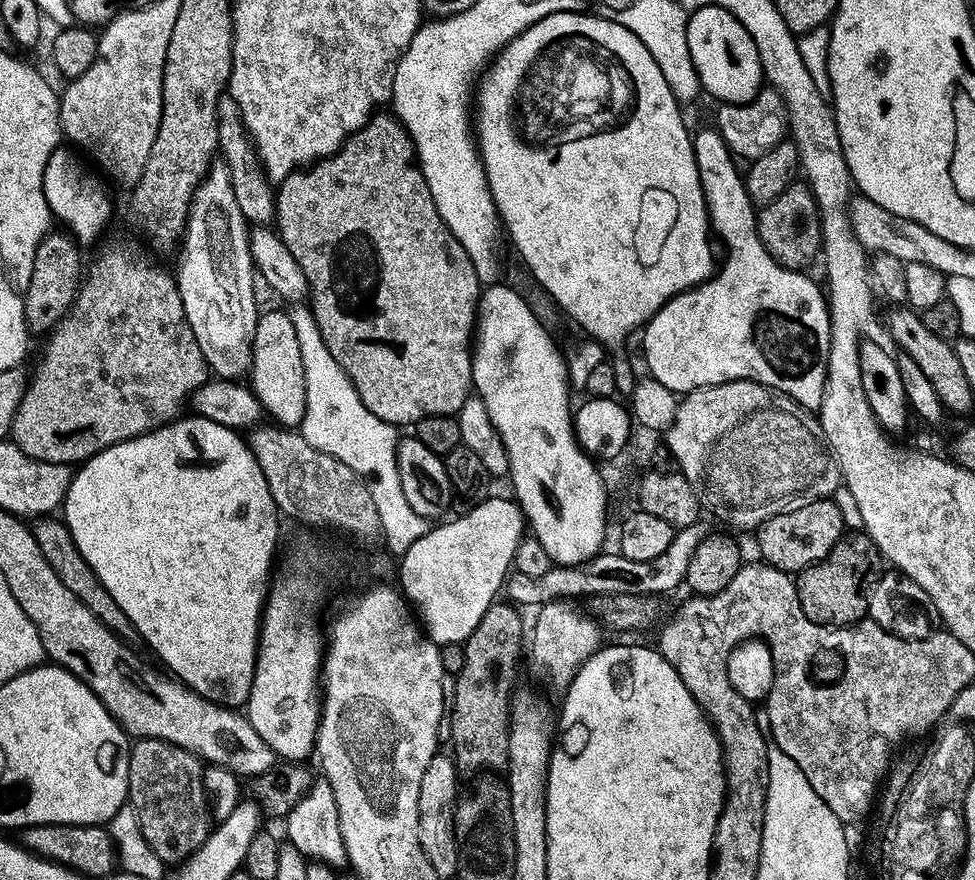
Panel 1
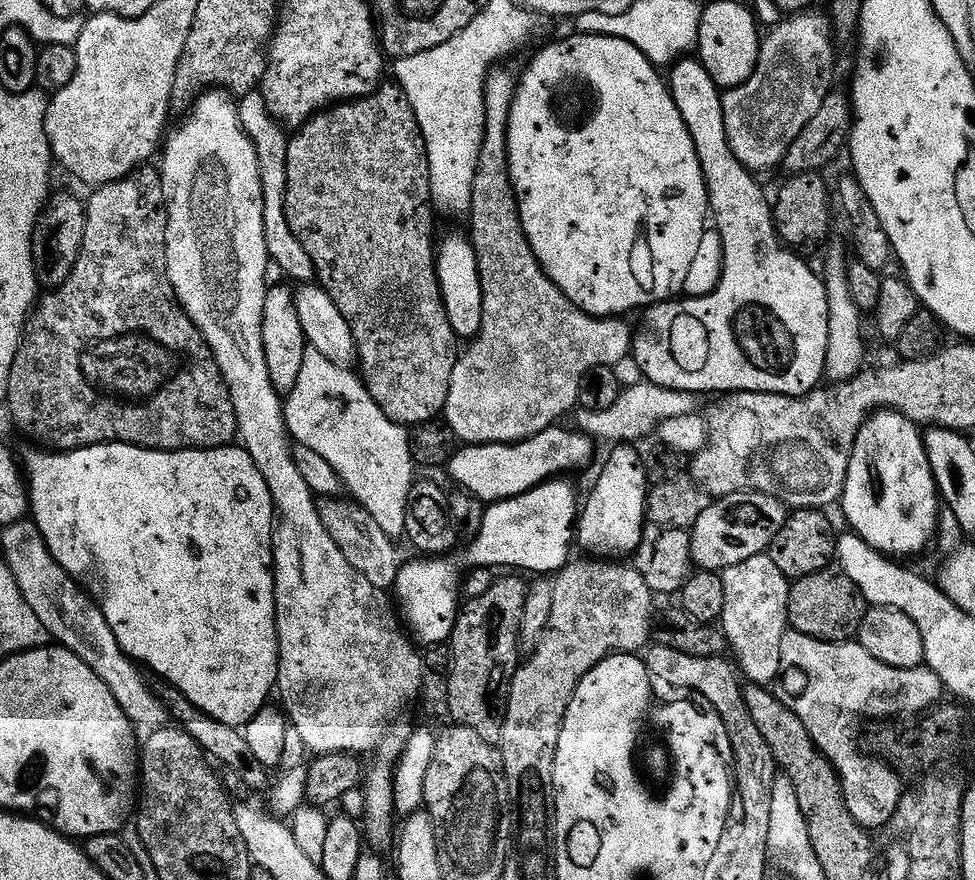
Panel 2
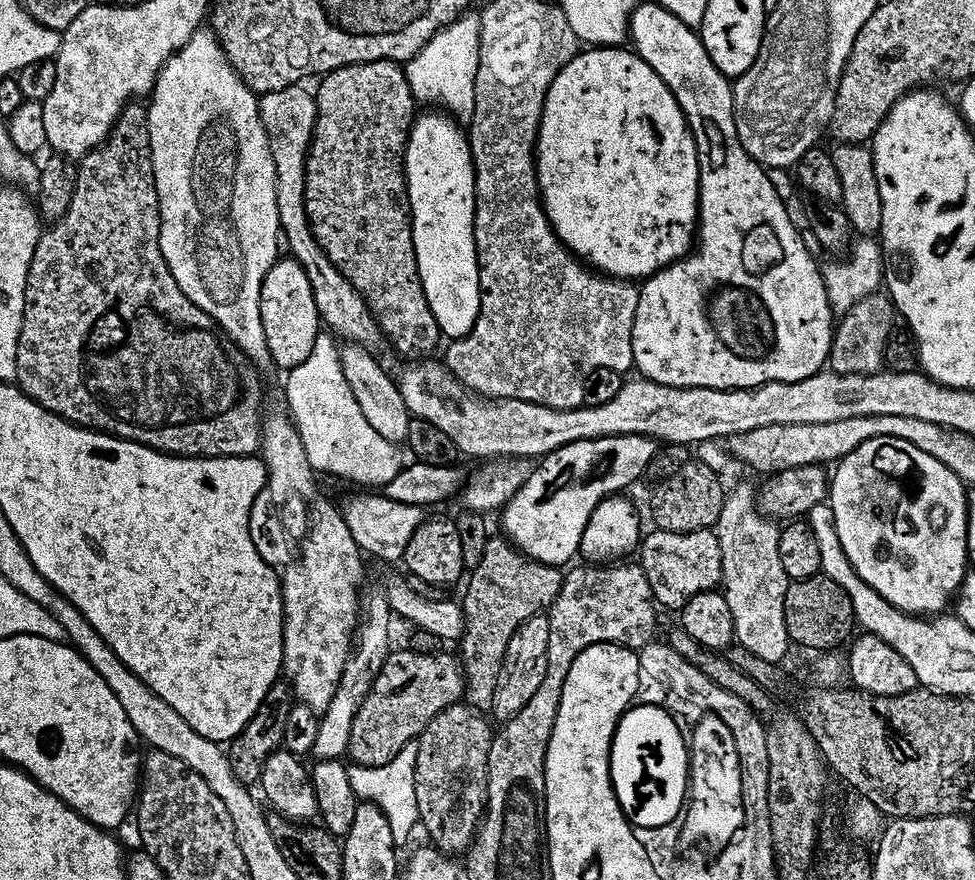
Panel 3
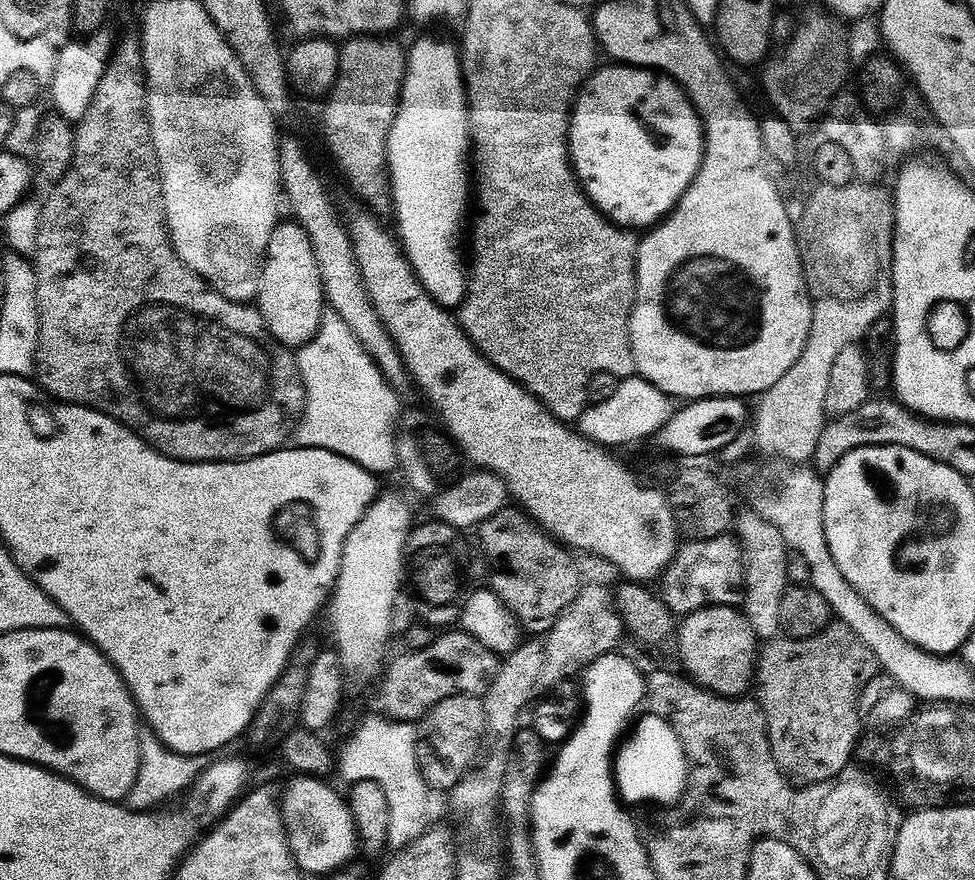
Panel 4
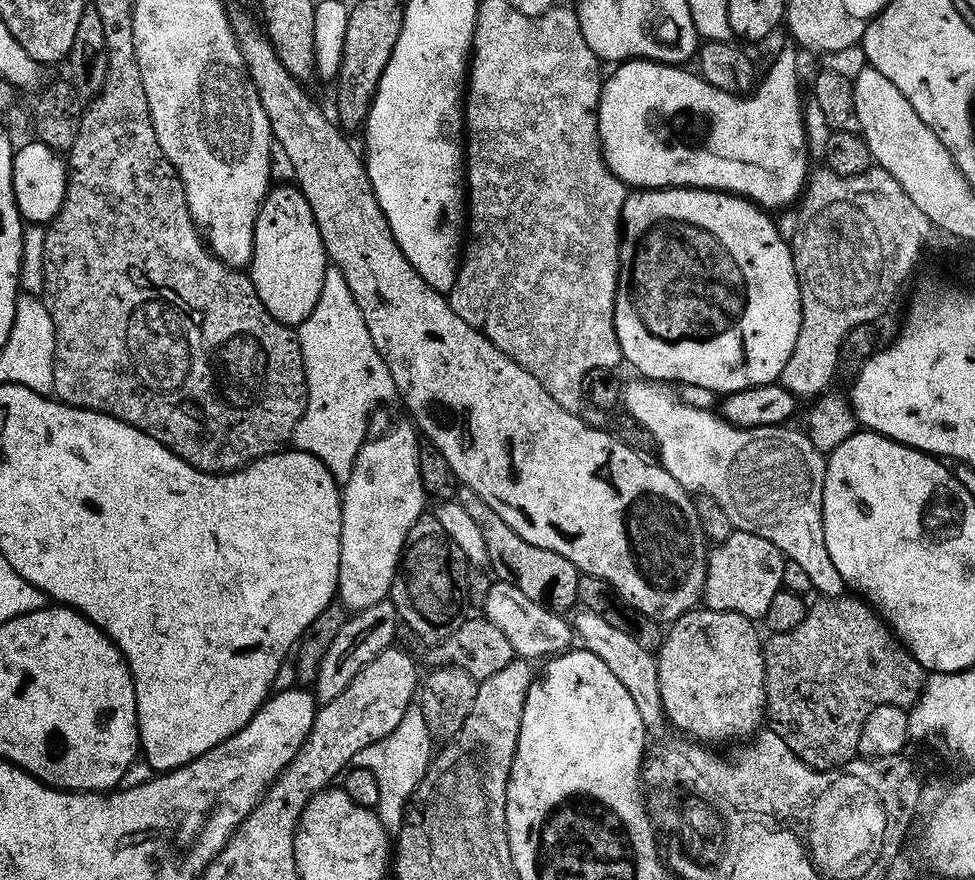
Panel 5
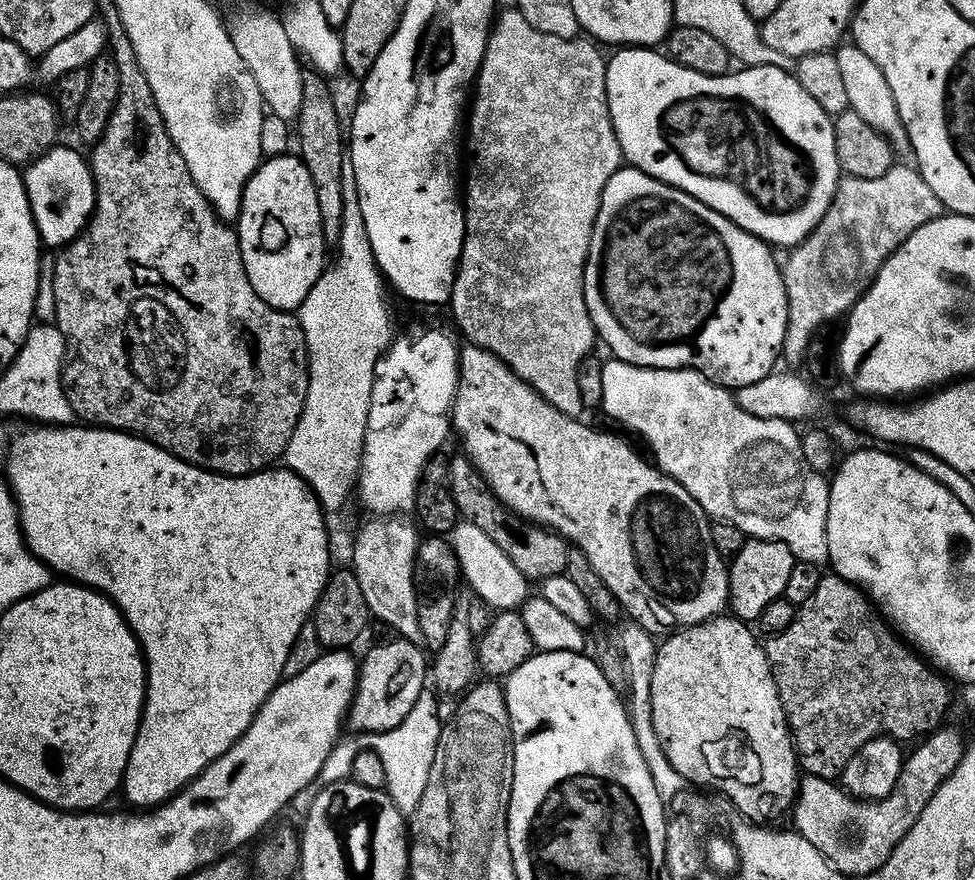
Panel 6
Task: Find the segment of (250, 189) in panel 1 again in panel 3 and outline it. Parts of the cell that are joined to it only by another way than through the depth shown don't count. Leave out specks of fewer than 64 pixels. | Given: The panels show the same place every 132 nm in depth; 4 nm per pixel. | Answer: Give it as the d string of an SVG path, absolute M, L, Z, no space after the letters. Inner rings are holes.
M291 84L282 90L265 92L259 97L260 117L262 126L266 130L266 138L270 142L270 154L274 158L274 174L276 175L276 201L278 202L278 218L280 219L280 231L282 233L283 243L289 248L291 259L297 260L306 272L306 278L310 280L310 290L314 290L314 306L318 306L318 314L325 325L333 328L331 331L337 337L345 336L345 341L353 344L360 344L363 348L369 350L375 349L376 343L381 343L380 328L376 324L372 311L366 306L366 302L346 282L346 278L337 268L332 265L330 258L318 246L318 242L312 233L310 222L306 218L306 206L304 205L304 191L306 190L306 158L308 157L308 147L312 144L312 135L314 134L314 122L316 121L316 97L311 91L308 92L300 84Z

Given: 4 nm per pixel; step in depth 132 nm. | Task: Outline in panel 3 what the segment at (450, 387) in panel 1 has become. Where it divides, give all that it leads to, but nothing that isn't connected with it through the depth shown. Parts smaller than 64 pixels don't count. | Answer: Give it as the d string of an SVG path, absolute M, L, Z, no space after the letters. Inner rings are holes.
M375 60L374 62L362 62L361 64L347 64L336 68L332 72L325 72L319 77L317 88L314 88L316 97L316 121L314 122L314 134L312 144L308 147L306 158L306 190L304 191L304 205L306 206L306 218L312 227L314 238L318 246L330 258L330 262L358 290L358 294L366 302L366 306L372 311L372 316L380 328L380 335L385 341L389 340L404 358L424 358L436 348L436 343L442 340L438 322L434 322L434 314L430 314L430 302L426 302L426 294L422 290L422 282L418 278L418 262L414 254L414 238L412 237L412 215L408 212L408 187L404 177L404 151L408 145L408 132L412 129L412 122L418 115L418 101L410 90L410 82L406 78L403 67L395 60Z

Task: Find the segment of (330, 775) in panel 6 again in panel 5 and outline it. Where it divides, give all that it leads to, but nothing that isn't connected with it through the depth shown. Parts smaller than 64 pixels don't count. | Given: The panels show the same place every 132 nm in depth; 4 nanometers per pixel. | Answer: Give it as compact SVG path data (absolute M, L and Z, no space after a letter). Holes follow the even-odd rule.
M413 702L408 705L406 714L403 715L394 731L386 738L360 750L352 759L351 767L368 769L377 779L379 802L376 813L389 833L399 832L402 824L405 823L409 800L431 763L432 749L430 750L430 746L432 746L432 739L429 728L426 726L419 703Z

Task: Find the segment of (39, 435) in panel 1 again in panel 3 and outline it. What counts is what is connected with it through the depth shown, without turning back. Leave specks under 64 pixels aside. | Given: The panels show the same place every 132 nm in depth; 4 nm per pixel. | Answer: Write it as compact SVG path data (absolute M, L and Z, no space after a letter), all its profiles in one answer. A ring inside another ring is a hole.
M138 102L129 103L120 113L104 143L78 160L74 198L70 210L61 220L45 227L34 250L30 270L26 278L26 306L22 318L22 334L18 334L18 366L15 383L31 400L44 408L49 408L64 420L79 428L93 428L95 432L107 432L121 440L133 440L135 444L145 444L158 452L174 456L250 456L260 447L262 435L262 411L260 412L260 376L257 365L249 360L236 343L225 336L215 322L174 282L166 258L160 249L160 199L156 189L156 175L150 154L150 134L148 133L148 113Z

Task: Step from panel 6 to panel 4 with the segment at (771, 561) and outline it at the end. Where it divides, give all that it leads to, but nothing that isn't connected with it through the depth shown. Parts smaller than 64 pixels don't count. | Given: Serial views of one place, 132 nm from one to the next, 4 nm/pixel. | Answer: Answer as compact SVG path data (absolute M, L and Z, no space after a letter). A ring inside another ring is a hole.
M732 534L705 540L685 539L664 568L659 584L660 599L668 605L669 612L680 618L709 604L739 605L744 598L744 552L739 539Z

